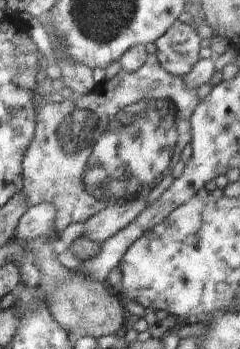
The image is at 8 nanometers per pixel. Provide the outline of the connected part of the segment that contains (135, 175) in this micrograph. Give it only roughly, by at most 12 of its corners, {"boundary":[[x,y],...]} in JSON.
{"boundary":[[149,53],[43,101],[22,158],[55,230],[171,175],[198,89]]}

